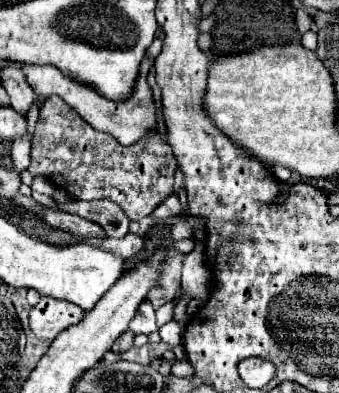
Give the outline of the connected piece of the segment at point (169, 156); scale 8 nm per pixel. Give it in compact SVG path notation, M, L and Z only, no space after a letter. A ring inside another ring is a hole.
M58 96L46 98L40 104L40 116L38 116L38 122L34 128L30 156L32 156L32 162L28 166L28 172L32 176L48 178L52 184L64 188L72 198L112 200L124 210L124 214L128 214L130 220L146 218L148 214L154 212L154 208L160 202L164 202L164 198L168 198L168 194L174 192L174 172L178 168L178 162L176 162L176 156L174 156L170 144L162 142L162 138L158 134L150 134L148 138L142 138L132 146L120 146L118 140L112 138L110 134L98 132L92 126L88 126L88 122L84 122L80 118L80 114Z

